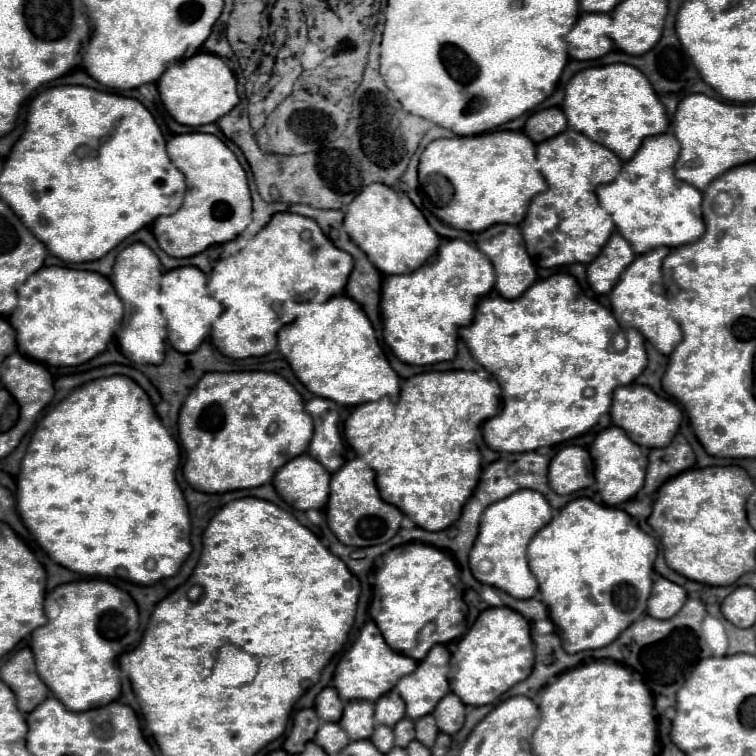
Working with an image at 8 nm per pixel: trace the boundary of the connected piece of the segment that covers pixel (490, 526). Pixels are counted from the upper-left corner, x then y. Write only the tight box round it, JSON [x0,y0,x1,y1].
[469,490,553,598]

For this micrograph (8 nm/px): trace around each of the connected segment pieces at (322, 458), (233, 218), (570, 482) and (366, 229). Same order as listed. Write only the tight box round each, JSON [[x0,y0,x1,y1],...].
[[305,398,345,472],[153,132,253,258],[549,446,595,494],[345,184,439,274]]

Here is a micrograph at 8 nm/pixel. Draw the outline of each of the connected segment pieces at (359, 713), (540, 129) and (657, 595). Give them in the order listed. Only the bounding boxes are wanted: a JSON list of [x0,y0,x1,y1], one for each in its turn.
[[339,700,375,740],[523,108,567,142],[647,576,687,620]]

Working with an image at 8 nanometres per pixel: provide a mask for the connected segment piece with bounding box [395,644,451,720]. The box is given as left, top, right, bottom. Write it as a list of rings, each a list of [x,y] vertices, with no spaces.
[[[443,644],[431,648],[427,658],[417,664],[417,670],[409,676],[403,676],[403,680],[399,680],[395,686],[399,696],[403,696],[407,716],[411,720],[431,714],[437,702],[449,692],[447,658],[451,656],[445,652],[447,650]]]

